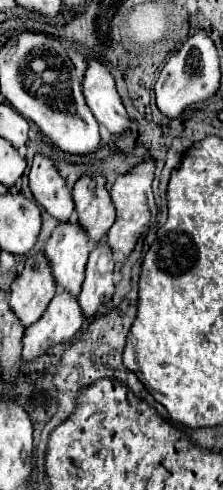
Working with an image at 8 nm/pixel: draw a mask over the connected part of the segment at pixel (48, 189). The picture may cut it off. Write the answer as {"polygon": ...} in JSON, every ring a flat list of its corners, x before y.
{"polygon":[[36,155,30,169,30,189,34,199,60,223,68,221,74,213,72,195,66,187,66,181,56,171,54,163,48,157]]}

